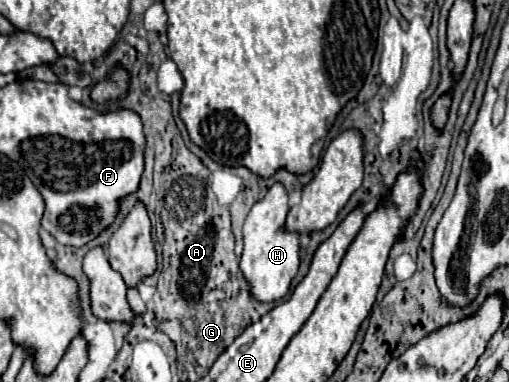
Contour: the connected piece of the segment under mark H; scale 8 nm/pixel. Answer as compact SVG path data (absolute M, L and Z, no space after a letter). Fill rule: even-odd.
M280 182L272 184L262 200L258 200L246 222L244 222L244 252L240 260L240 270L248 280L252 294L260 302L276 302L288 290L290 282L298 272L300 264L300 242L296 232L284 230L286 214L288 214L288 192Z

